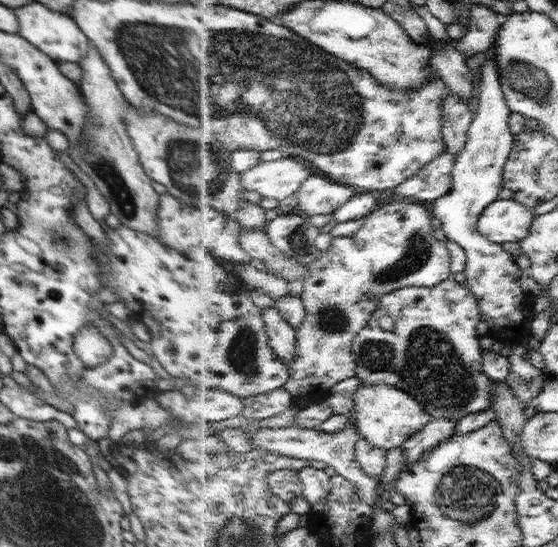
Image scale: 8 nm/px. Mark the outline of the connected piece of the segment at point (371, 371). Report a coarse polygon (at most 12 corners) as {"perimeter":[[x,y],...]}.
{"perimeter":[[452,276],[386,294],[358,377],[434,418],[493,412],[481,301]]}

